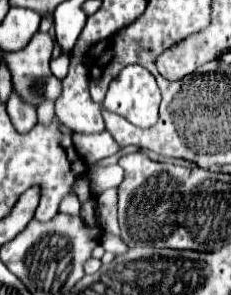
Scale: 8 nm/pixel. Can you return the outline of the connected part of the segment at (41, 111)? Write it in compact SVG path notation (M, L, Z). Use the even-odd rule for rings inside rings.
M44 100L38 107L37 107L37 118L38 122L41 124L50 124L55 118L55 111L54 111L54 103L49 100Z

